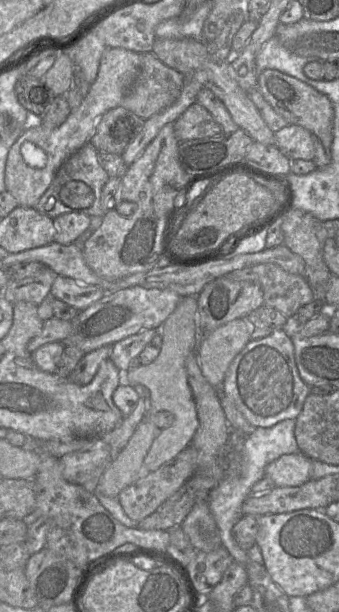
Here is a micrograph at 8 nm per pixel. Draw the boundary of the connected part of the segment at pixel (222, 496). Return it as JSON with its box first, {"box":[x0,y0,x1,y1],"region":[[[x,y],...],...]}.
{"box":[209,419,301,569],"region":[[[287,419],[271,428],[254,428],[253,432],[245,438],[242,457],[241,454],[229,455],[224,477],[209,495],[209,509],[220,531],[222,546],[228,550],[234,561],[245,569],[249,557],[247,551],[235,541],[232,529],[243,516],[241,507],[251,495],[253,485],[265,477],[266,466],[282,455],[301,453],[295,438],[295,426],[296,419]]]}

